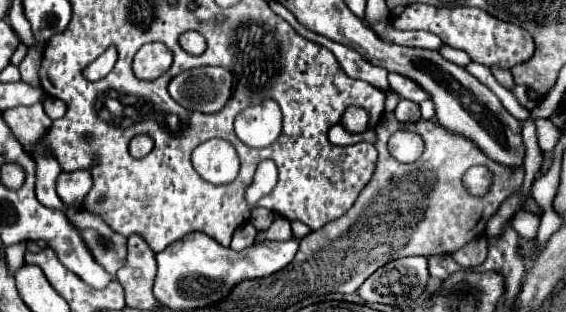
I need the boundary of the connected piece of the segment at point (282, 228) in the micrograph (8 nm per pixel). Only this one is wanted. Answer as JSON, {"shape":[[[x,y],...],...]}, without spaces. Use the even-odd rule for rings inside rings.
{"shape":[[[277,218],[267,232],[259,232],[257,234],[257,240],[259,238],[269,238],[269,240],[287,241],[292,237],[293,233],[290,221],[285,218]]]}

